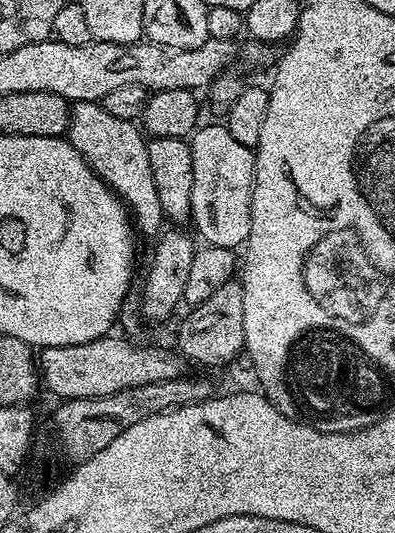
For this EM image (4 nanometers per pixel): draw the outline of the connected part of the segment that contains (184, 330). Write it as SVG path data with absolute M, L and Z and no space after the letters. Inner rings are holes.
M233 278L209 301L190 308L186 312L187 320L179 327L179 347L177 351L188 364L200 363L203 367L223 367L244 354L245 348L245 293L243 284ZM191 362L191 363L190 363Z

